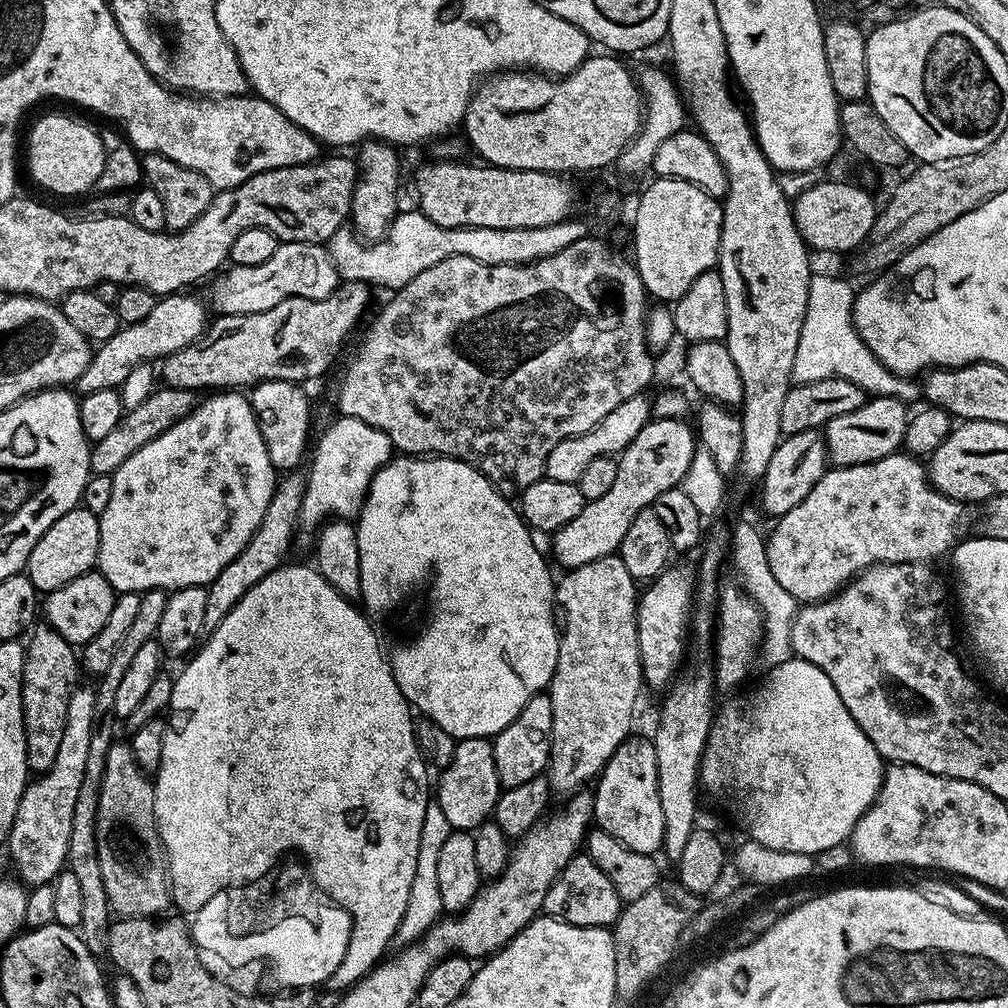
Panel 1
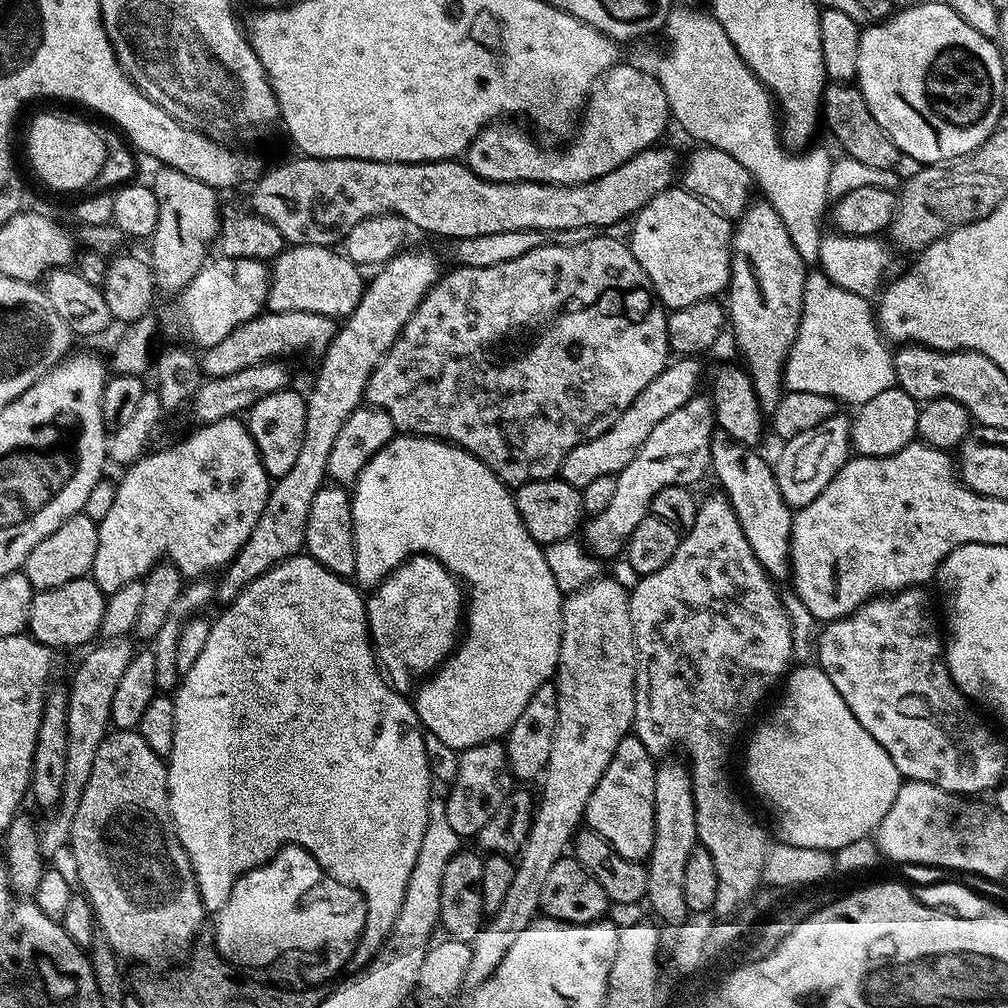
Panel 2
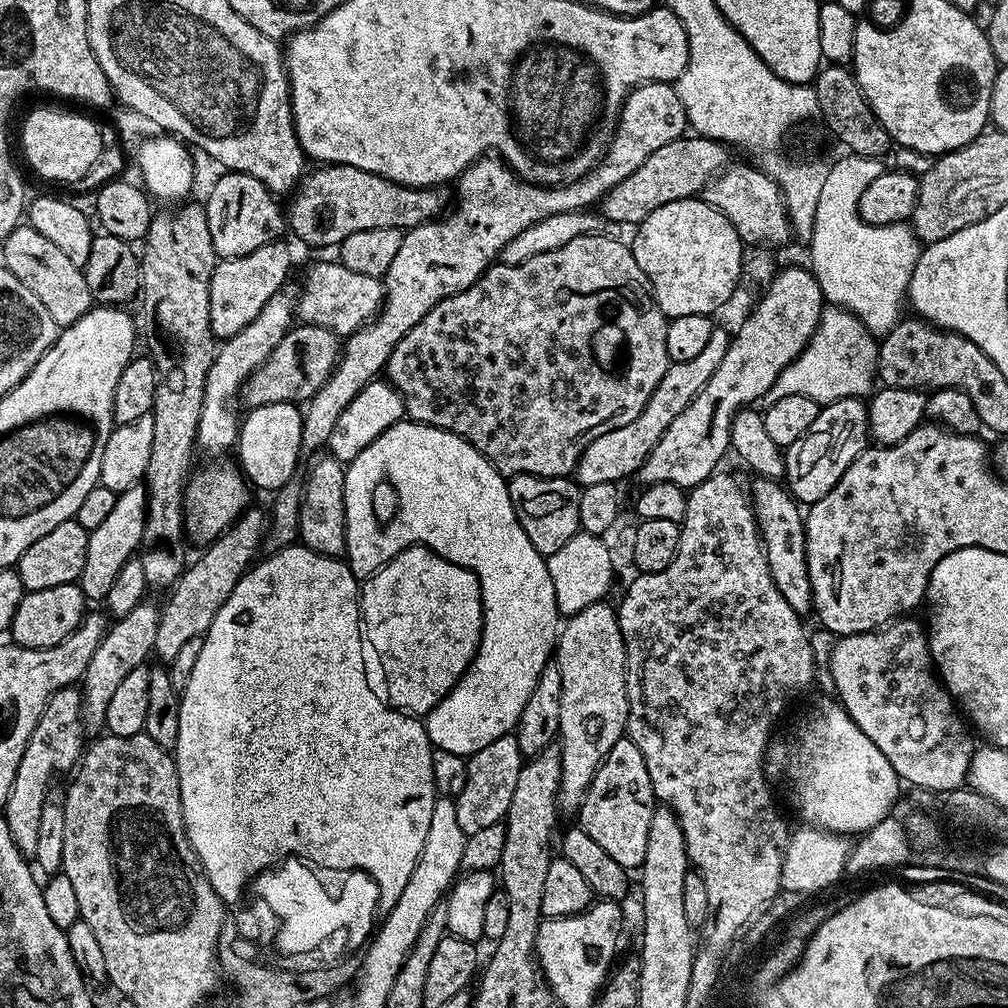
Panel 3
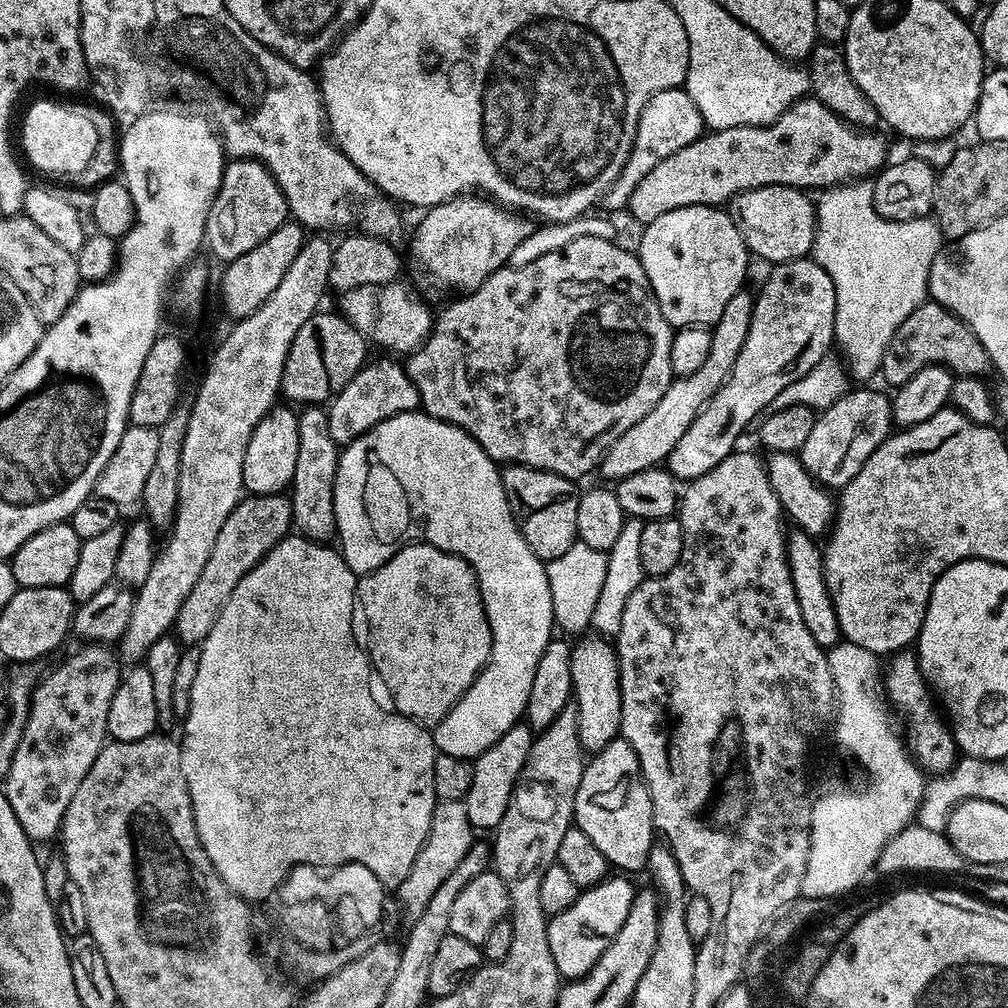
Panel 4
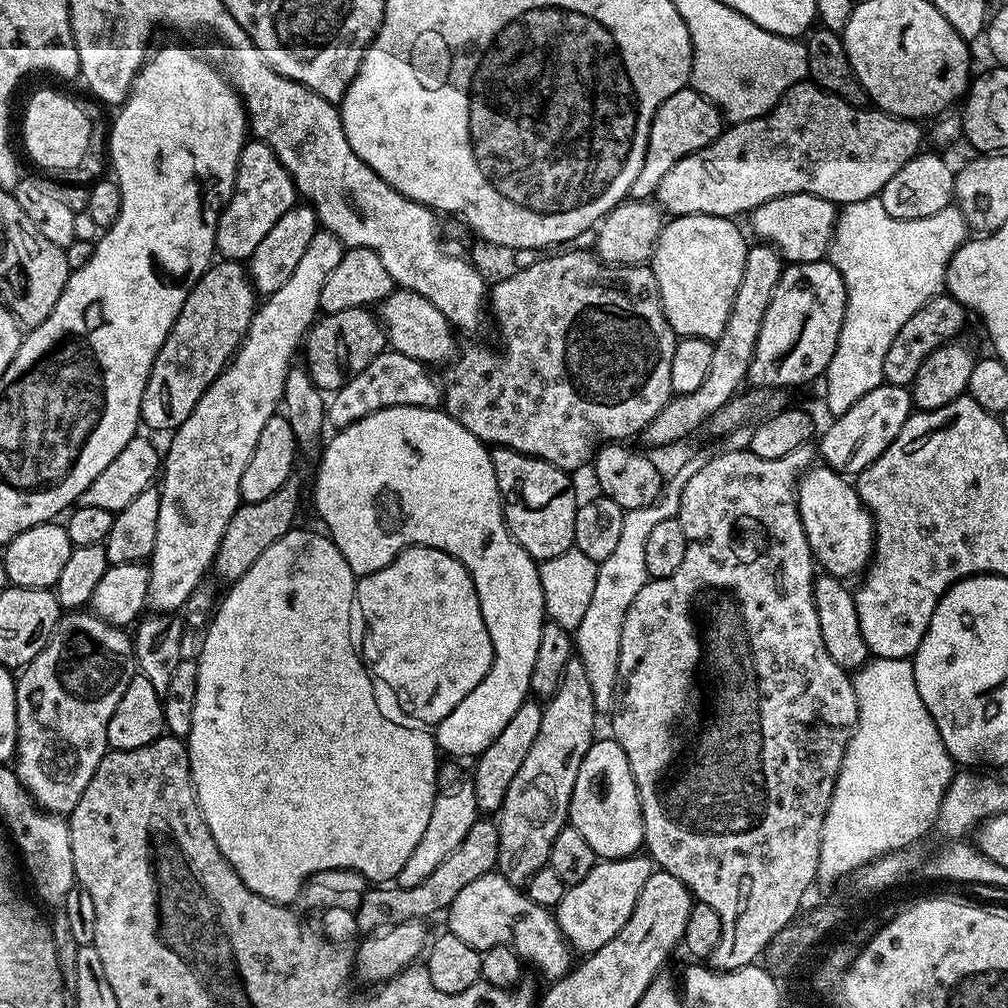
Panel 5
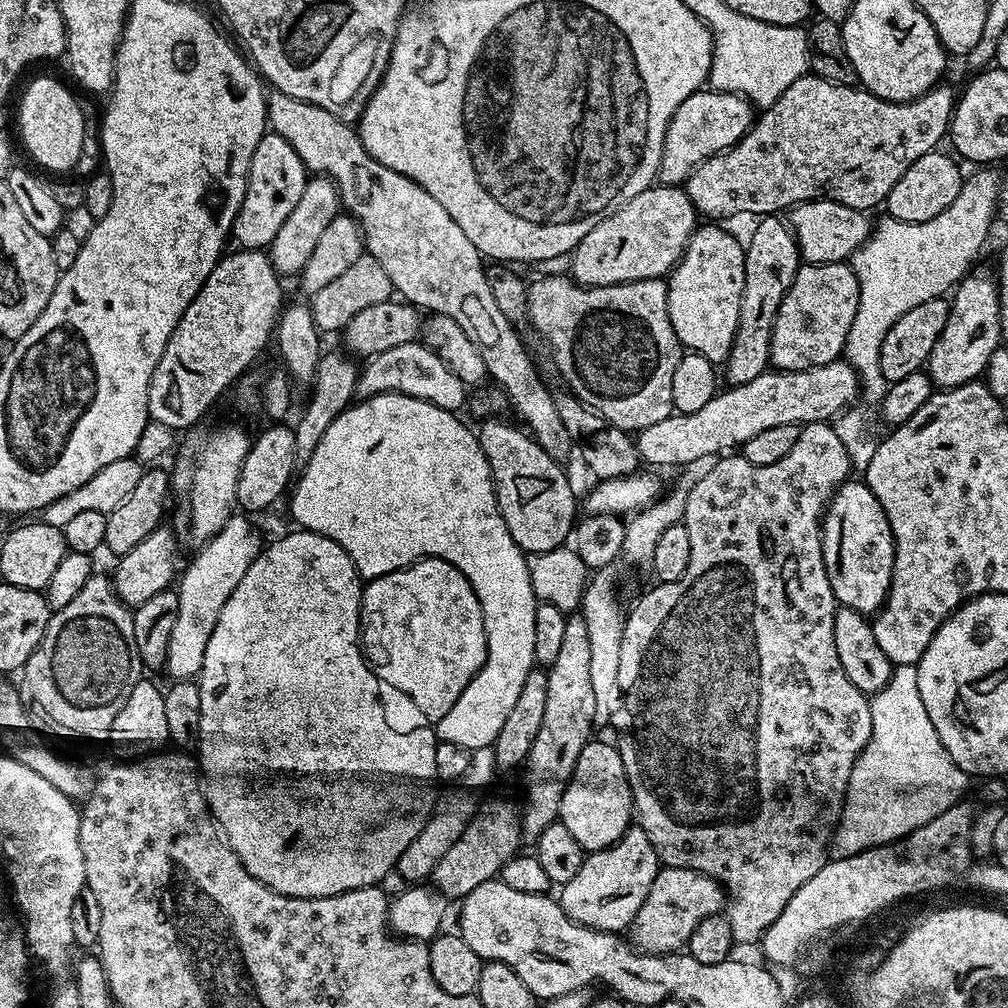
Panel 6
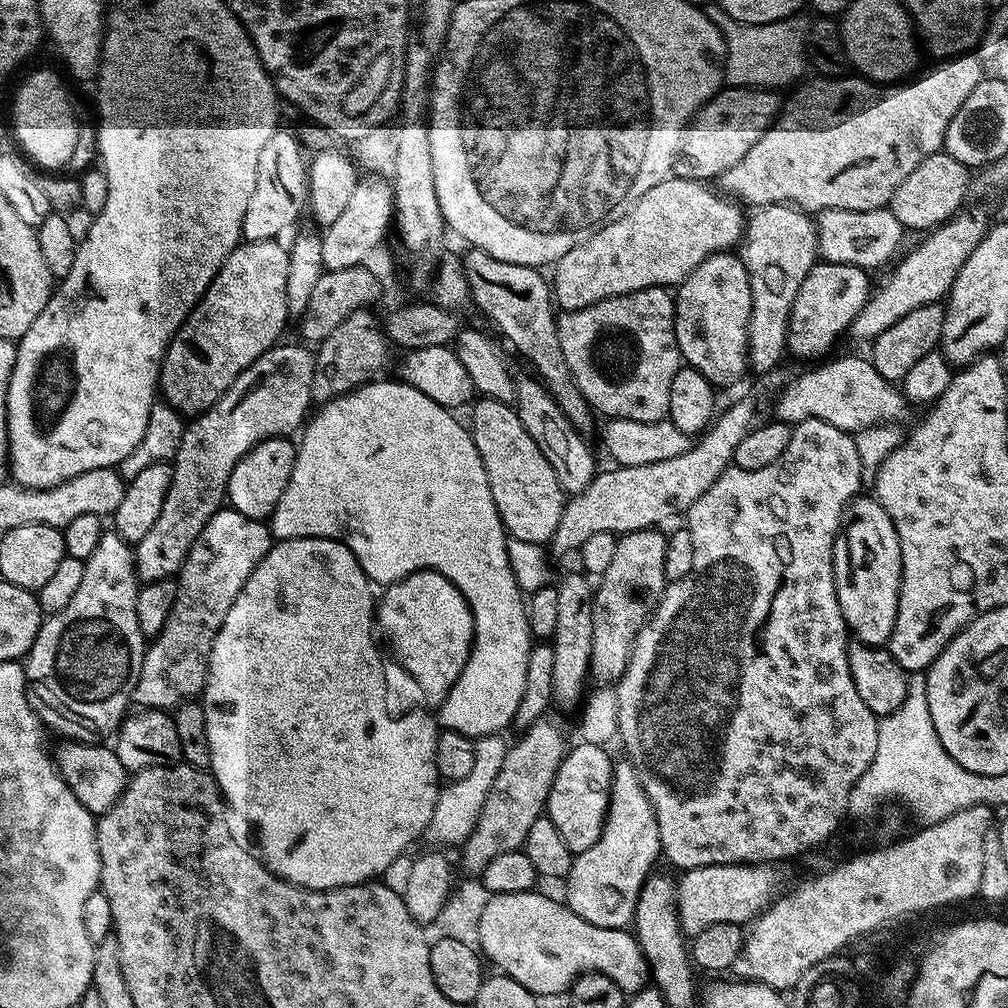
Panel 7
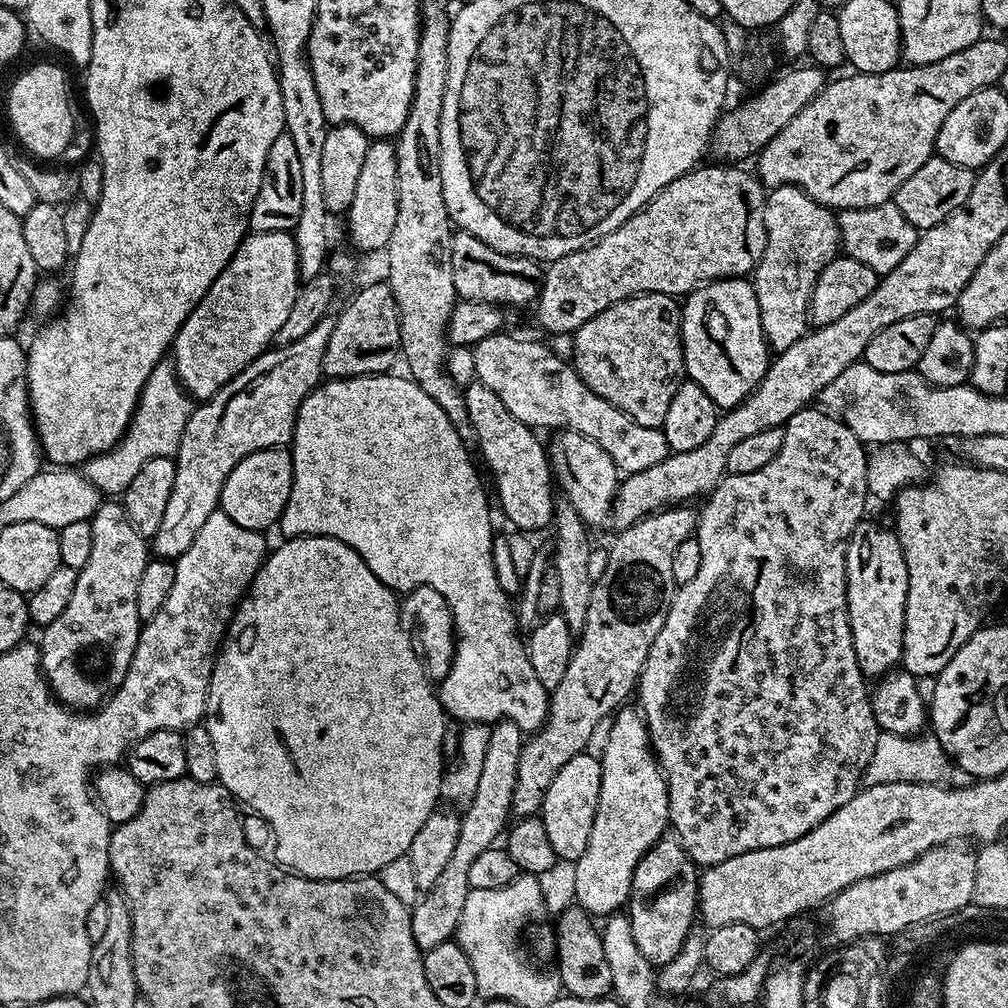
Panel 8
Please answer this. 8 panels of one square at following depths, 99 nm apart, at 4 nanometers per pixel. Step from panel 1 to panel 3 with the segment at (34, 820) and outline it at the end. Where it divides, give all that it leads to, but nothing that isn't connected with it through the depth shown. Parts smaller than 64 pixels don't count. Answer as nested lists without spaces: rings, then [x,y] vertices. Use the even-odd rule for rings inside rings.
[[[151,602],[138,605],[134,610],[130,610],[130,614],[119,617],[109,627],[98,650],[94,650],[94,658],[90,658],[90,666],[86,666],[82,681],[80,714],[84,717],[85,733],[96,734],[104,728],[106,709],[110,707],[110,698],[114,695],[114,690],[118,690],[122,678],[126,678],[130,670],[145,667],[144,659],[153,655],[154,634],[158,634],[160,611],[161,609]]]

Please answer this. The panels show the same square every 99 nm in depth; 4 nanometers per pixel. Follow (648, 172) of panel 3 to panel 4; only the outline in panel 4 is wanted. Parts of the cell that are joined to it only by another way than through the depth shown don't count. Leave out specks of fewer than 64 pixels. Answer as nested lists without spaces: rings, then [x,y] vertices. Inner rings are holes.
[[[809,94],[804,99],[794,102],[780,117],[766,128],[758,126],[734,126],[726,130],[708,130],[700,139],[682,146],[670,158],[662,158],[642,182],[634,188],[634,194],[628,199],[627,215],[632,215],[640,226],[670,214],[682,206],[727,205],[739,192],[754,190],[762,186],[794,186],[805,190],[823,190],[833,185],[848,184],[863,180],[879,173],[885,167],[888,156],[888,144],[876,130],[857,130],[848,124],[834,110],[822,106],[815,96]]]

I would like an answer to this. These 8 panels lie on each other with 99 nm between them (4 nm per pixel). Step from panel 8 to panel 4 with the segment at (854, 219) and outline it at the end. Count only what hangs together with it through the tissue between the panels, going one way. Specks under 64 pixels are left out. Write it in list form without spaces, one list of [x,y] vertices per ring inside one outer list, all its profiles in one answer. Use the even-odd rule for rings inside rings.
[[[762,186],[739,192],[728,201],[728,217],[738,226],[738,234],[746,242],[749,253],[760,260],[769,260],[775,266],[782,262],[805,259],[811,253],[815,240],[816,204],[813,197],[794,186]]]

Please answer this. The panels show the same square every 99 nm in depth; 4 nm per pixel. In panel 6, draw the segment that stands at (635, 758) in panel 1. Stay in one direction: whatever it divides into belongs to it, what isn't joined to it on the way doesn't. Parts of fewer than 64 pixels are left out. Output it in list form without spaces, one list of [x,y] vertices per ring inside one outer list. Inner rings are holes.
[[[597,738],[589,739],[588,745],[582,750],[582,754],[578,754],[578,766],[574,766],[574,774],[570,778],[570,782],[566,786],[566,790],[562,794],[562,806],[560,807],[559,823],[566,826],[566,830],[570,830],[570,834],[574,834],[574,838],[578,838],[578,842],[584,847],[585,853],[597,852],[603,848],[610,847],[614,842],[618,842],[618,838],[622,838],[624,833],[628,831],[634,820],[634,809],[632,807],[632,788],[628,785],[626,778],[626,770],[622,766],[622,758],[620,757],[620,749],[615,743],[604,740],[596,740]]]

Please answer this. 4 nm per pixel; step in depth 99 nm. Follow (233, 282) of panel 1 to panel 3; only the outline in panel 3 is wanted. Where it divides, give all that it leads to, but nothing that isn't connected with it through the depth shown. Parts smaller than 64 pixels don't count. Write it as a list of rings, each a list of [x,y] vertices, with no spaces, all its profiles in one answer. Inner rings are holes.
[[[324,260],[305,274],[304,289],[296,296],[295,315],[305,324],[322,326],[341,338],[347,338],[375,318],[382,305],[384,282],[381,277],[357,274],[354,270],[346,270],[342,263],[331,264]]]

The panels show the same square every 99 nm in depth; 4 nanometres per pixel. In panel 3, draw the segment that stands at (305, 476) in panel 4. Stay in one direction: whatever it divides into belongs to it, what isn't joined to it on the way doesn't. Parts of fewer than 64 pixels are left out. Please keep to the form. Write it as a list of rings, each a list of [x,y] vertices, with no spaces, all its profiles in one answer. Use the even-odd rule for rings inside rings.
[[[320,454],[308,468],[308,477],[303,477],[304,493],[298,518],[298,540],[303,547],[323,556],[343,557],[346,552],[346,502],[344,501],[345,465],[331,454]]]

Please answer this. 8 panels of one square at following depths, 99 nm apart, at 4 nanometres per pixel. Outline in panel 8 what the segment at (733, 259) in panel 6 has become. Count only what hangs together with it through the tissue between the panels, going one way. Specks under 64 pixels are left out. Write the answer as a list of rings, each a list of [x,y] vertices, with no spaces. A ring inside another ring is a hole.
[[[721,278],[719,280],[710,280],[707,284],[695,288],[693,292],[687,293],[683,297],[680,310],[680,341],[684,347],[684,370],[687,379],[692,380],[698,386],[702,386],[702,390],[706,390],[706,394],[710,394],[710,398],[716,404],[717,409],[727,410],[742,403],[758,386],[758,382],[762,382],[770,363],[770,349],[768,340],[762,330],[762,314],[758,310],[758,298],[756,297],[753,281],[748,278]]]

